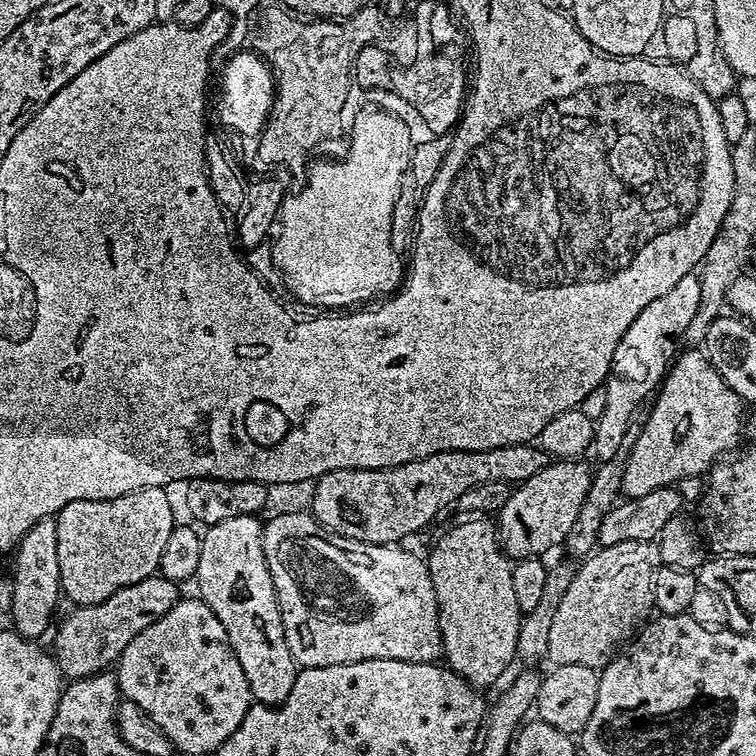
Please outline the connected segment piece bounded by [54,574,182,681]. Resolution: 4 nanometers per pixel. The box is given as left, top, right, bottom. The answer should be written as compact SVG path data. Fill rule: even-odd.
M157 574L142 578L142 582L134 582L134 586L126 586L97 604L73 607L71 609L73 612L61 622L60 629L56 632L54 659L61 677L67 678L69 681L81 680L87 676L95 676L97 672L111 669L120 659L122 650L126 650L126 646L130 646L130 642L134 638L138 638L138 634L142 634L142 630L146 630L146 626L158 622L158 618L162 618L162 614L169 612L181 600L182 592L180 591L182 591L181 585Z

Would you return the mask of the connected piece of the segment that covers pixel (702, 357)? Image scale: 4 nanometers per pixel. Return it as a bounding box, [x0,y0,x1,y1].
[620,351,745,497]

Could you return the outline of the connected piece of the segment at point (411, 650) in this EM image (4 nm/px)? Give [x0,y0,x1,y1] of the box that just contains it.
[262,511,442,668]

